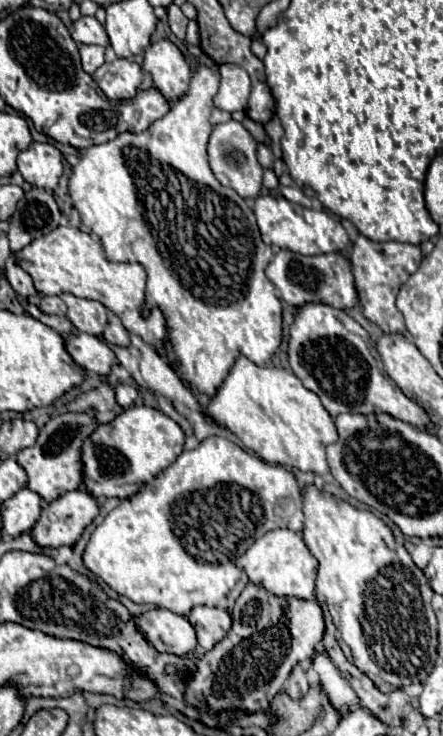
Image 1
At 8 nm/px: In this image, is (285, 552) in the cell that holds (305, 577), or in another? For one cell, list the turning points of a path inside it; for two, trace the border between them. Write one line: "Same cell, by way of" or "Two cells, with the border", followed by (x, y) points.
Same cell, by way of (285, 569)

